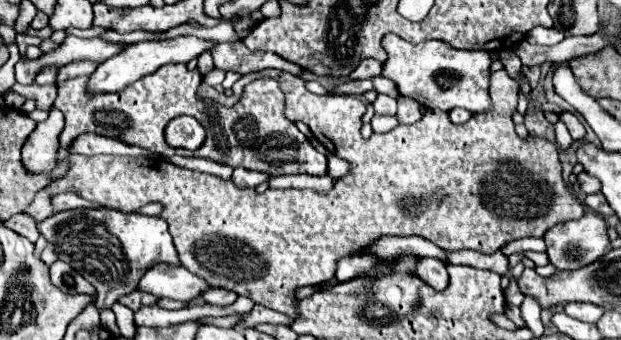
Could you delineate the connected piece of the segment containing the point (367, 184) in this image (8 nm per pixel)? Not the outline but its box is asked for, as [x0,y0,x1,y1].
[23,69,583,319]

